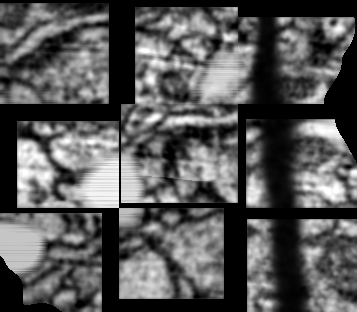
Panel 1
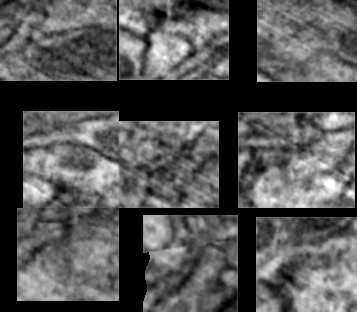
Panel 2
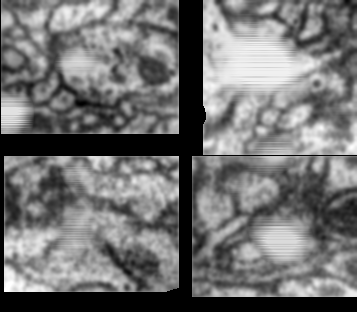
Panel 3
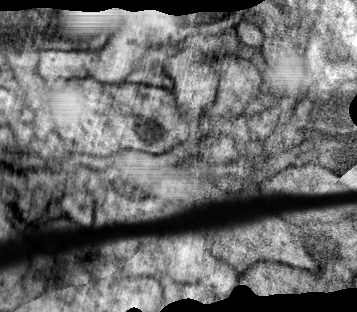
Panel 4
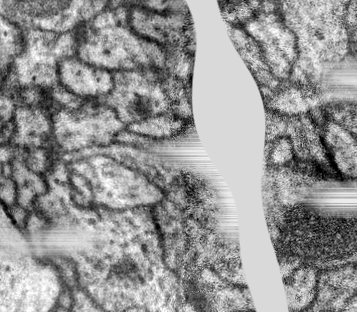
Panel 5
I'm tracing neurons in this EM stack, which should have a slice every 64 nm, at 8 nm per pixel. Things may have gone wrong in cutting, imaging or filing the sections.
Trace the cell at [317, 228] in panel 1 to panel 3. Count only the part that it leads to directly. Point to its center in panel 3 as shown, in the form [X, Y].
[148, 196]

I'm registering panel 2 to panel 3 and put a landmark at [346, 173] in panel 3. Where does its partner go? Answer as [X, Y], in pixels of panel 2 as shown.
[71, 11]

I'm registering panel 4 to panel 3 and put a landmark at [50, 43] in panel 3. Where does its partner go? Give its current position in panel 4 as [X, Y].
[40, 84]

